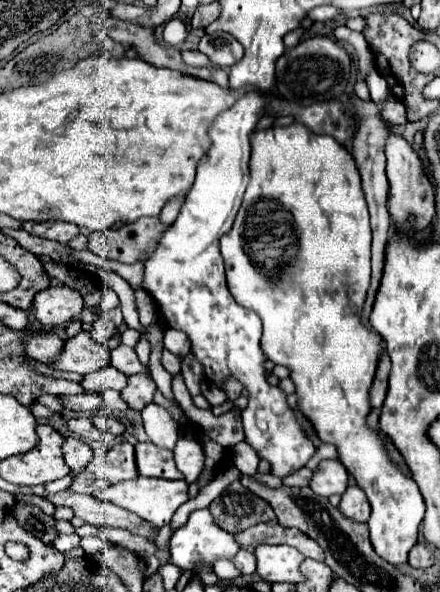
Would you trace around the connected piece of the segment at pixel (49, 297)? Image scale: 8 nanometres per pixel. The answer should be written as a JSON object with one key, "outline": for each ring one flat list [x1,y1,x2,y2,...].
{"outline":[[49,286,35,294,31,308,43,326,63,326,81,314,83,298,67,286]]}

